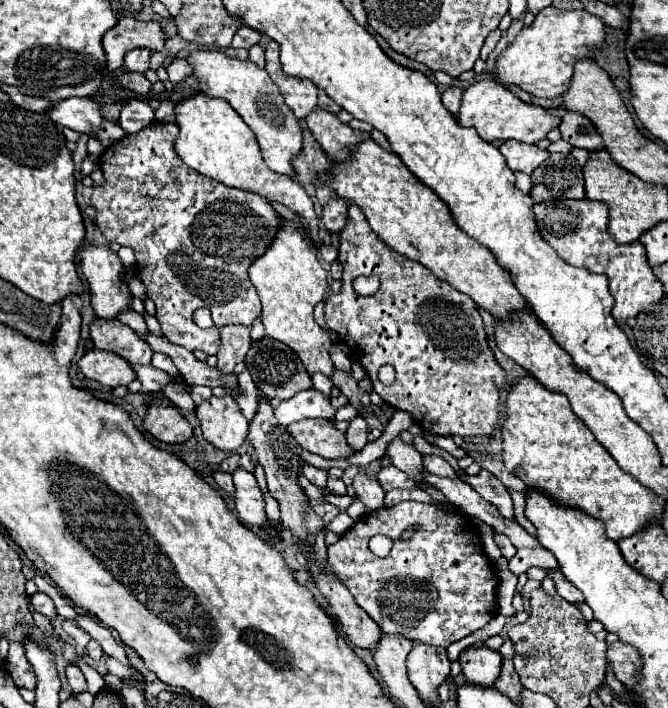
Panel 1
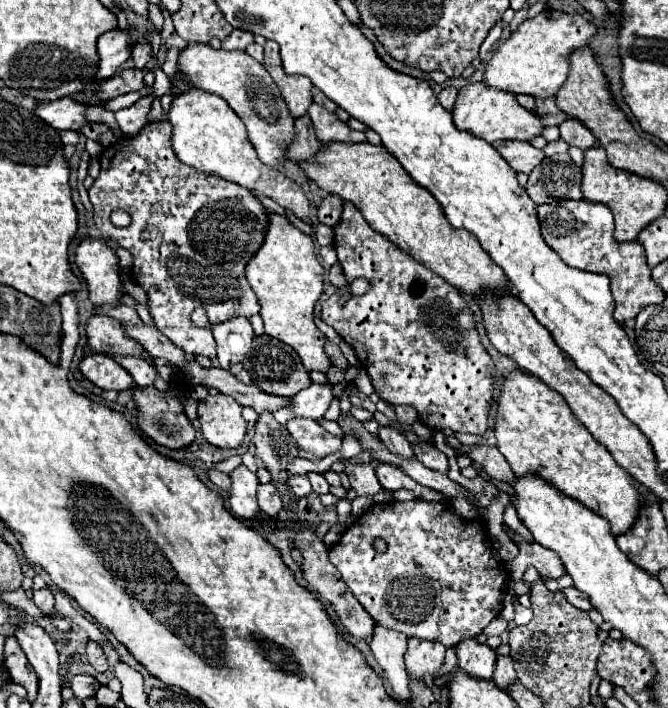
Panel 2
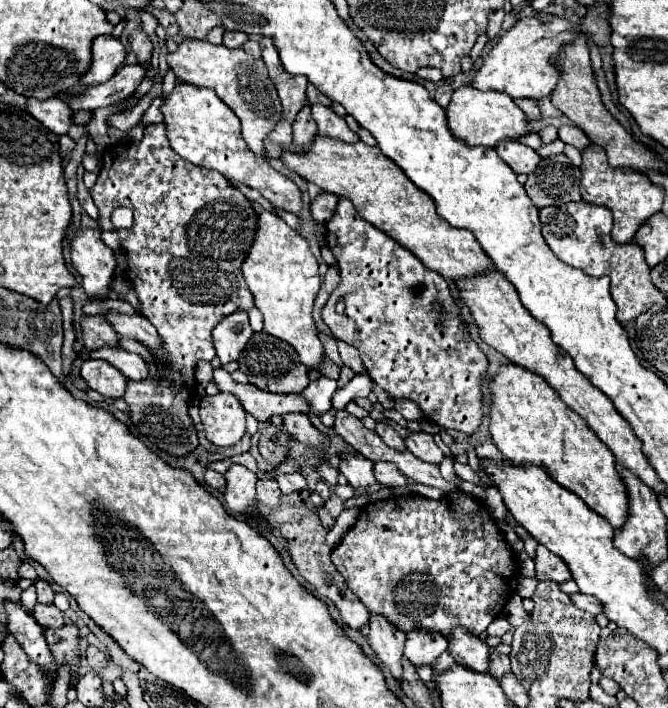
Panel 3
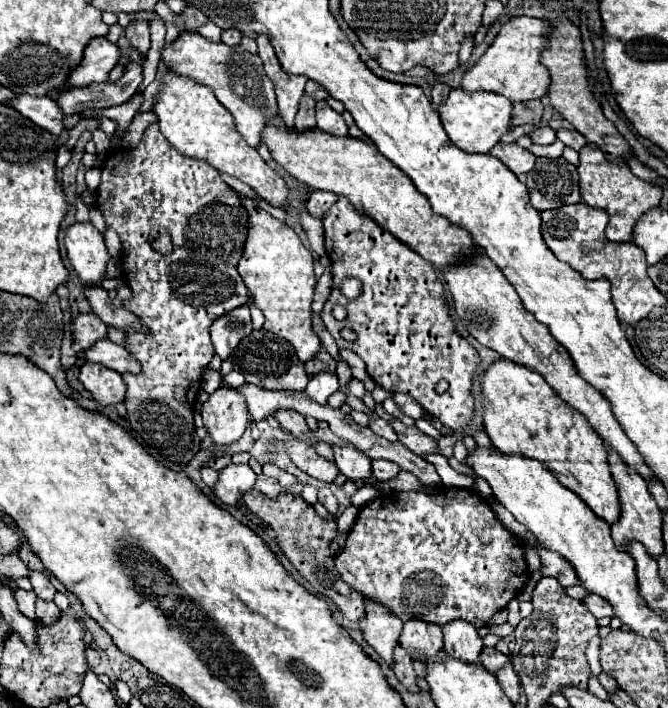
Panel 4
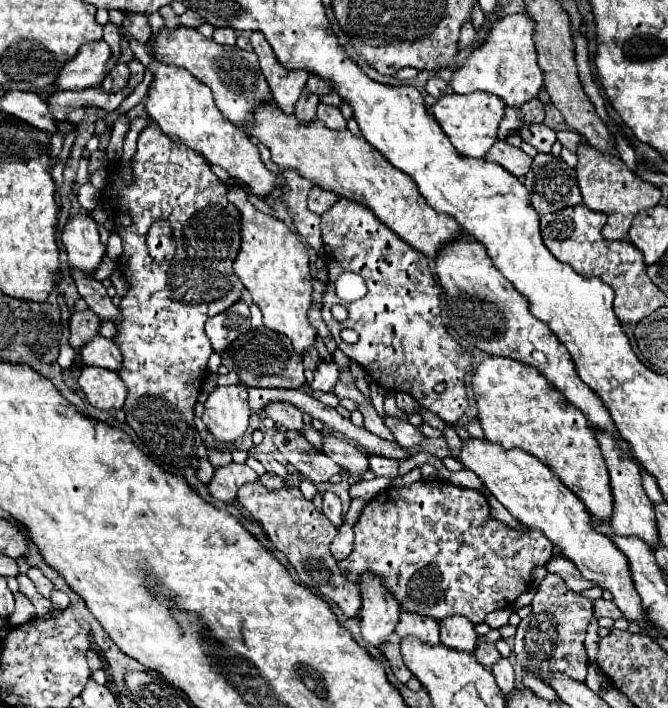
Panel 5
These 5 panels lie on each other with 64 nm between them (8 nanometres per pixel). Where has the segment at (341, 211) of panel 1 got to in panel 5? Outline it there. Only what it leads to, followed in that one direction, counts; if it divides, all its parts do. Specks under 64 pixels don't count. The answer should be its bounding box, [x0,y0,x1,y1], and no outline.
[308,186,338,214]

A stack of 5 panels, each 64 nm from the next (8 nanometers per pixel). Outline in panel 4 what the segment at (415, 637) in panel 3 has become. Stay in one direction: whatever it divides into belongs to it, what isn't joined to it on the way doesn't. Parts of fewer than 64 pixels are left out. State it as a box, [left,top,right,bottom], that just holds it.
[400,620,444,660]

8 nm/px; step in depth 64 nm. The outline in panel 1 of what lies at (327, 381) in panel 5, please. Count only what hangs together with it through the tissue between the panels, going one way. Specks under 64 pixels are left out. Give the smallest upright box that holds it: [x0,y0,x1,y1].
[274,390,336,426]

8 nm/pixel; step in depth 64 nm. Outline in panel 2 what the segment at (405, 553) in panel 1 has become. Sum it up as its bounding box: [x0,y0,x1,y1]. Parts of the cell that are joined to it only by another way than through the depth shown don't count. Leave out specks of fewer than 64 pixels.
[330,500,506,648]

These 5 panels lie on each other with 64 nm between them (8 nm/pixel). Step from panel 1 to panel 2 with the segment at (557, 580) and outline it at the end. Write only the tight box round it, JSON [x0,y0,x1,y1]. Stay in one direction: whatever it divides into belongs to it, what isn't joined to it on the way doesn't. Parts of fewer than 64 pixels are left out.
[562,588,592,610]

